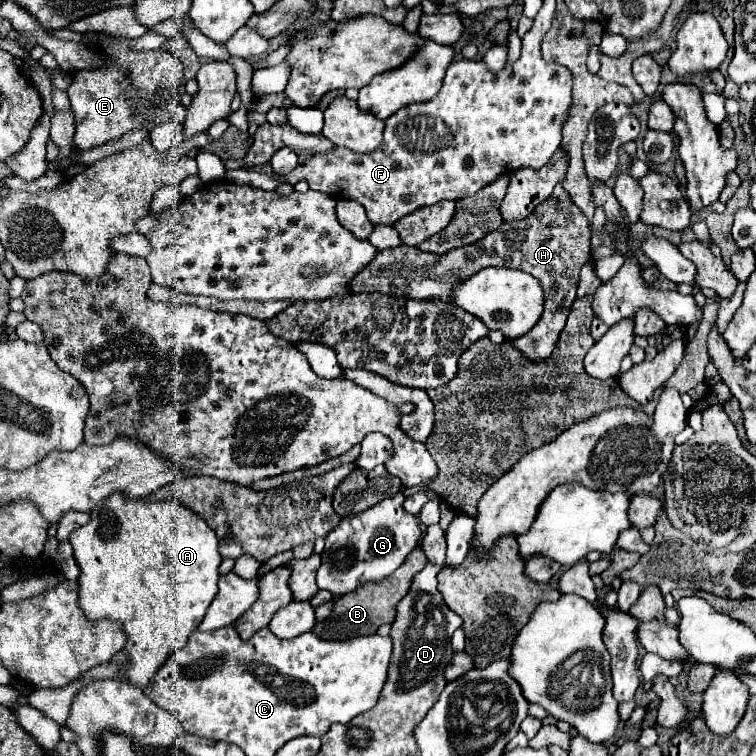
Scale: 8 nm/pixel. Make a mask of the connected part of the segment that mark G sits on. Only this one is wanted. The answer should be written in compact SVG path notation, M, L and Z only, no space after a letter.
M401 490L363 513L341 519L341 523L325 537L321 567L317 569L319 589L335 591L339 597L347 591L355 591L367 581L379 581L403 565L405 557L419 545L423 537L419 519L403 509L403 501L405 495Z

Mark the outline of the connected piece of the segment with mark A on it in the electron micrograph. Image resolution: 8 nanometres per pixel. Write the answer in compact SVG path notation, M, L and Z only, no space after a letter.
M111 495L109 499L105 499L105 503L91 511L91 521L83 527L79 527L77 531L73 531L69 535L69 541L73 545L73 553L77 559L77 565L81 567L81 575L79 575L79 597L81 597L81 607L85 611L85 615L89 619L113 619L119 621L123 625L123 631L127 635L127 643L125 643L125 651L127 651L127 669L125 669L125 679L133 685L133 687L145 687L153 681L153 675L157 673L157 669L167 661L169 655L173 655L179 647L183 647L189 639L189 635L199 627L201 619L207 613L207 607L211 605L213 597L217 595L217 579L219 579L219 563L221 563L221 555L217 555L217 537L213 535L213 529L207 527L207 523L193 515L193 511L189 511L187 507L181 507L179 503L171 503L171 501L141 501L141 499L125 499L125 495Z

